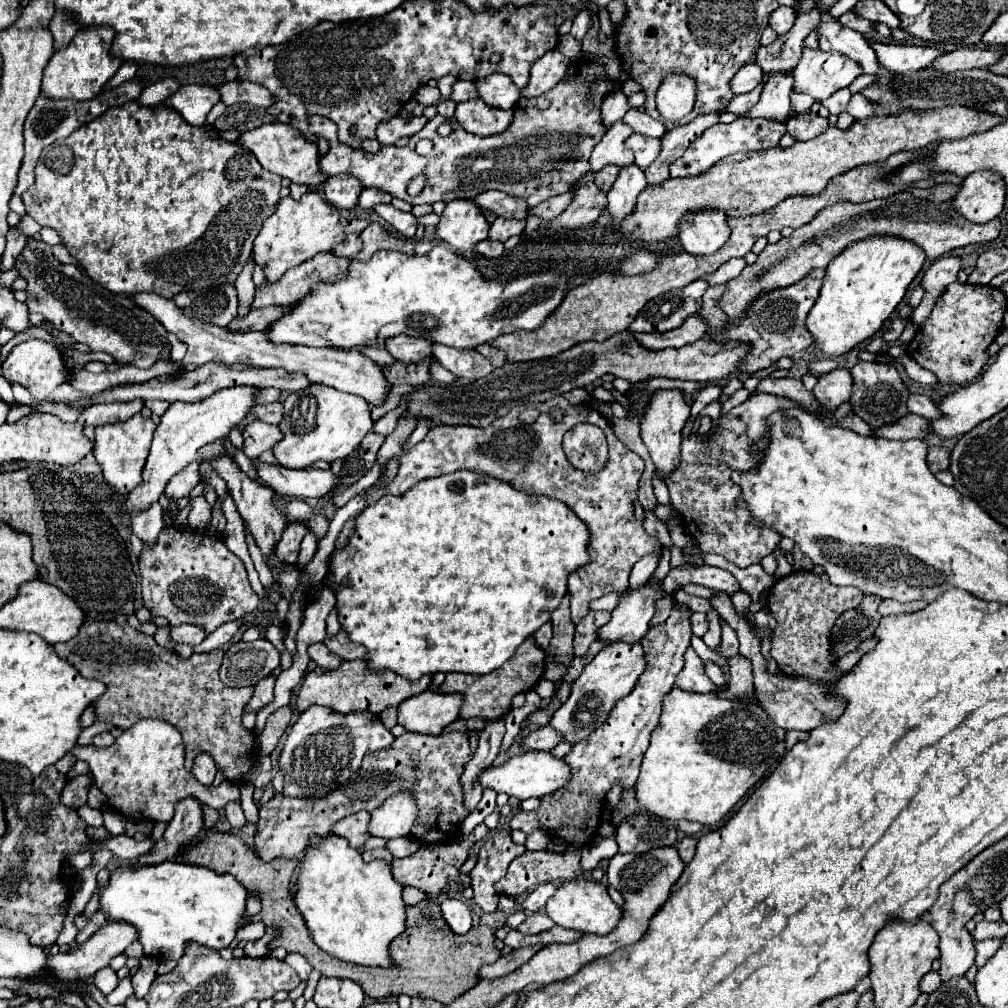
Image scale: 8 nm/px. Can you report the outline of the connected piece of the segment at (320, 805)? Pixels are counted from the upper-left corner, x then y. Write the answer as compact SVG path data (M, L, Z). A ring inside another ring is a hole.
M451 731L437 737L405 733L397 737L391 747L367 753L355 777L323 799L289 799L275 795L259 809L255 851L263 861L273 861L277 857L299 859L309 845L311 835L327 835L339 819L363 809L373 811L389 795L401 789L413 789L419 803L419 817L411 829L411 835L421 843L447 843L455 839L461 821L467 817L459 777L469 759L471 751L467 733Z

